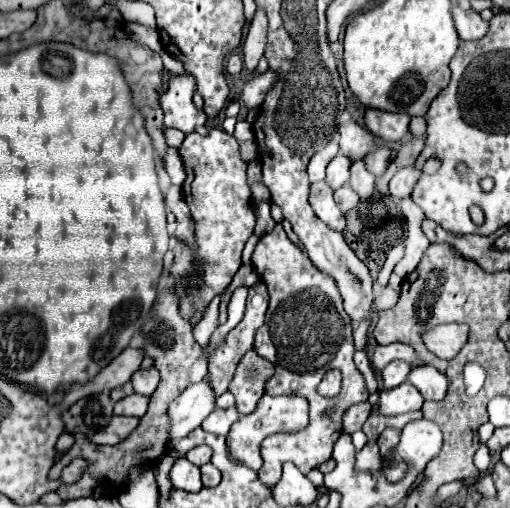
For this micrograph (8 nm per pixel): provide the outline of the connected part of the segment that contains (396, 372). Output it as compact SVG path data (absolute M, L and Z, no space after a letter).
M392 361L384 371L382 371L382 385L384 389L392 389L400 383L406 381L406 375L410 373L410 365L404 361Z

